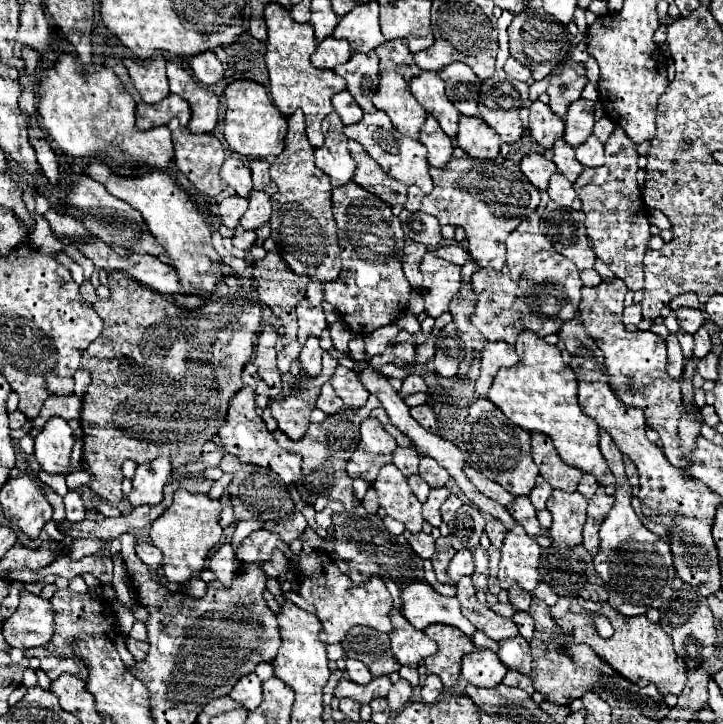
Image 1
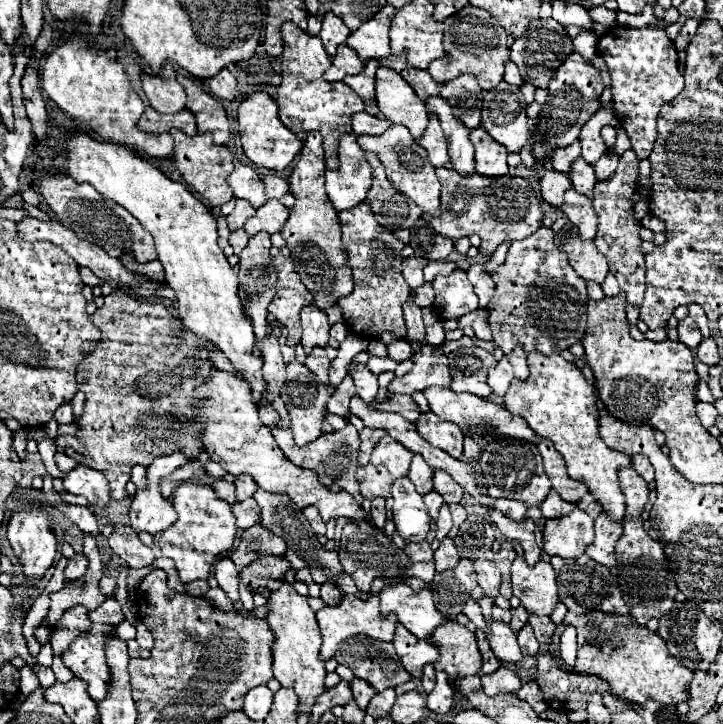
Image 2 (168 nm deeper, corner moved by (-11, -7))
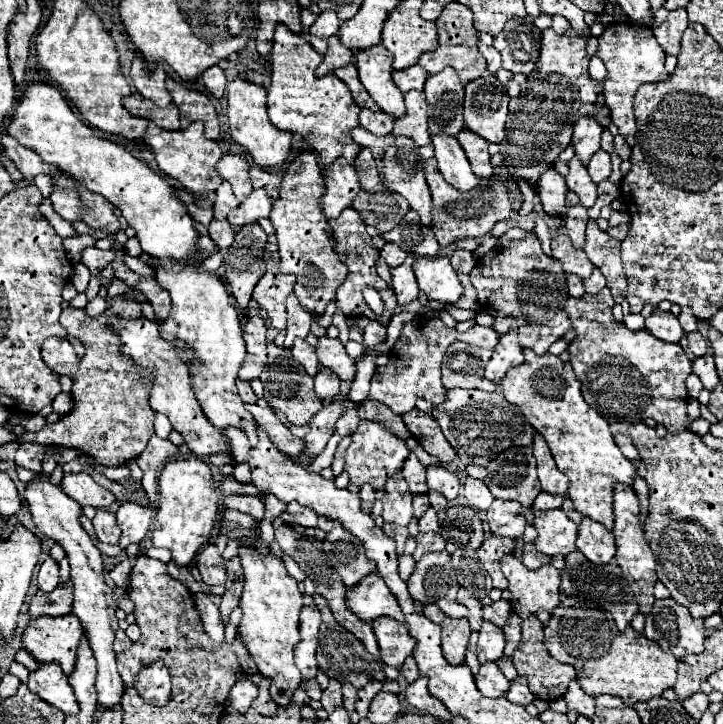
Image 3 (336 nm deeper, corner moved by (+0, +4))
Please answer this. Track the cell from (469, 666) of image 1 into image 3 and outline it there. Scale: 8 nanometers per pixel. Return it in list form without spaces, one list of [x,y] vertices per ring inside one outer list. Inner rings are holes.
[[[483,664],[475,674],[475,682],[479,692],[487,698],[505,696],[509,690],[509,680],[503,676],[497,664]]]

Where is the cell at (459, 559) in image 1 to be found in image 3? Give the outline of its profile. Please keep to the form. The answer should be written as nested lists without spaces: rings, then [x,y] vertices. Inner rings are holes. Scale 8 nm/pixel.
[[[429,552],[417,564],[407,580],[409,594],[421,604],[435,604],[449,618],[465,618],[467,608],[455,602],[459,590],[449,552]]]

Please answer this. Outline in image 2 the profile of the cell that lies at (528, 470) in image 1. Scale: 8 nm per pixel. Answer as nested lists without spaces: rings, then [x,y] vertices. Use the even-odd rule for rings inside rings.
[[[540,471],[540,475],[532,475],[532,479],[524,483],[524,487],[516,487],[516,491],[512,491],[512,499],[520,499],[528,505],[540,505],[546,499],[548,491],[550,491],[548,475]]]

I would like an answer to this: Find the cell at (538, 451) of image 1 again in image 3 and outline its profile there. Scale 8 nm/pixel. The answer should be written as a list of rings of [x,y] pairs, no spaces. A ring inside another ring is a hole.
[[[535,434],[533,454],[537,458],[537,474],[539,474],[541,490],[549,494],[565,494],[569,488],[569,480],[557,470],[549,446],[541,434]]]

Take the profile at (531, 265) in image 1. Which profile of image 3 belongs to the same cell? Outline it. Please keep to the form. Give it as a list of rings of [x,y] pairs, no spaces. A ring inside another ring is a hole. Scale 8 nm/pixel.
[[[519,228],[507,230],[495,248],[483,254],[469,272],[471,284],[477,290],[481,310],[495,318],[493,330],[505,334],[517,330],[519,344],[531,348],[535,354],[545,354],[549,346],[571,330],[571,320],[565,312],[565,272],[557,260],[553,262],[541,250],[535,234]]]

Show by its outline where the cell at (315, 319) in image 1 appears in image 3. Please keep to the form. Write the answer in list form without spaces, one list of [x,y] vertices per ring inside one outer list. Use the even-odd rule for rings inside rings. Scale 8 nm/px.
[[[287,296],[287,336],[285,336],[285,348],[293,346],[295,338],[305,338],[309,334],[309,326],[313,322],[313,316],[305,312],[297,300],[297,296]]]

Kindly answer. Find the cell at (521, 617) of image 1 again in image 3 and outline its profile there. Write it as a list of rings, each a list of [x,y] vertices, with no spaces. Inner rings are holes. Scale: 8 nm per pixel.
[[[515,612],[509,616],[507,624],[503,626],[503,634],[505,634],[505,642],[507,642],[503,656],[509,658],[509,656],[513,656],[517,644],[521,642],[521,618]]]

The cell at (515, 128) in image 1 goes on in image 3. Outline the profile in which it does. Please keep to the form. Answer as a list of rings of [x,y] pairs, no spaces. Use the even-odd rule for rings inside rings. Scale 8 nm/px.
[[[493,74],[465,84],[463,118],[467,130],[479,134],[487,142],[499,144],[505,138],[507,102],[509,96]]]

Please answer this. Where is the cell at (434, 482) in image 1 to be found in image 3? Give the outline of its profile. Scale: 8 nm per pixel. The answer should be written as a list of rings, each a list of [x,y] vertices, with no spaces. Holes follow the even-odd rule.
[[[431,466],[427,468],[427,486],[431,490],[437,490],[441,492],[447,500],[453,500],[459,496],[459,488],[461,488],[461,482],[459,478],[449,472],[447,468],[441,468],[441,466]]]

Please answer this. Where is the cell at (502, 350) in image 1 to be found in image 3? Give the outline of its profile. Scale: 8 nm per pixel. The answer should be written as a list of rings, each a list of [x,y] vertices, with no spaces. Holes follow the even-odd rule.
[[[509,330],[505,336],[501,336],[499,344],[493,350],[491,360],[485,366],[485,378],[499,384],[505,372],[519,364],[523,364],[523,348],[517,342],[517,332]]]

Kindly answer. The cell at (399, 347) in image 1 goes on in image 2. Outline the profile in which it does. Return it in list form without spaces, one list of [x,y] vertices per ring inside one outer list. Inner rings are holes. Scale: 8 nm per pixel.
[[[398,339],[398,341],[394,341],[394,343],[388,345],[388,357],[394,359],[396,363],[406,361],[406,359],[410,359],[412,355],[414,355],[414,353],[412,353],[412,347],[410,347],[410,343],[408,343],[406,339]]]

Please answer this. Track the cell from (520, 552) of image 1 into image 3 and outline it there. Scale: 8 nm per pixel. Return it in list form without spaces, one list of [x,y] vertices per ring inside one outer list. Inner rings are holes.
[[[505,556],[501,568],[509,580],[511,608],[519,618],[525,620],[539,610],[551,612],[559,604],[561,576],[555,566],[547,564],[539,570],[529,570],[519,558]]]

